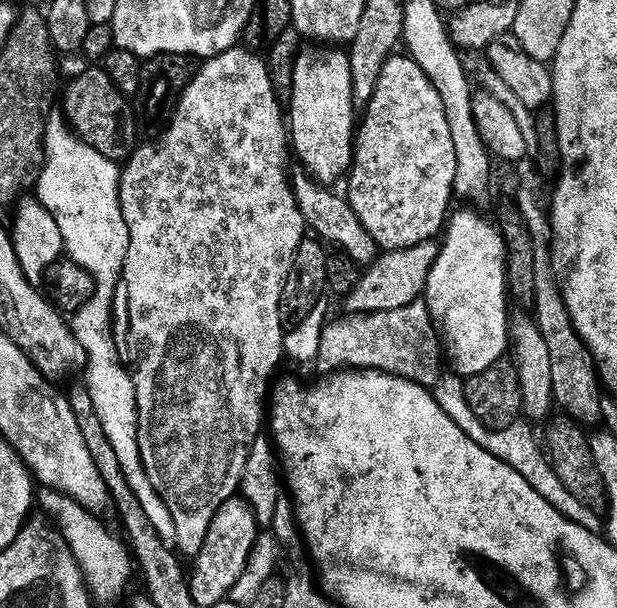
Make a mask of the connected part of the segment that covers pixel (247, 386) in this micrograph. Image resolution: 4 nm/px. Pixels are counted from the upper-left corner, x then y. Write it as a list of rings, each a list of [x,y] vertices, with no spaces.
[[[236,45],[230,51],[216,55],[214,59],[206,60],[196,70],[191,83],[183,91],[183,96],[179,98],[179,106],[175,108],[169,122],[166,124],[163,136],[156,141],[155,144],[144,142],[142,145],[136,146],[134,153],[130,159],[122,164],[121,174],[119,176],[119,200],[121,201],[121,213],[125,217],[125,225],[129,225],[129,253],[125,257],[125,265],[123,266],[122,286],[127,287],[127,347],[125,343],[125,355],[129,360],[131,370],[131,380],[135,386],[135,396],[137,397],[137,413],[139,414],[139,443],[141,459],[144,463],[145,473],[148,474],[149,481],[152,482],[153,489],[160,495],[161,501],[168,506],[169,513],[172,514],[173,523],[176,525],[176,531],[173,534],[173,543],[176,548],[184,556],[194,557],[201,553],[201,545],[205,545],[205,537],[209,533],[209,525],[213,525],[213,517],[223,508],[228,506],[232,501],[231,498],[236,497],[240,490],[242,475],[246,472],[246,461],[250,457],[251,447],[254,445],[256,436],[260,434],[259,426],[265,423],[265,405],[263,407],[261,401],[263,399],[263,389],[267,383],[267,370],[274,363],[283,361],[285,352],[283,349],[283,336],[285,328],[279,310],[281,309],[281,293],[285,281],[289,277],[289,269],[293,265],[293,257],[297,253],[297,249],[301,245],[301,241],[305,238],[305,224],[303,214],[295,200],[295,188],[293,186],[292,176],[287,176],[287,151],[289,155],[289,123],[285,118],[284,104],[276,97],[273,89],[273,81],[269,81],[269,73],[267,65],[262,54],[256,53],[246,46]]]

